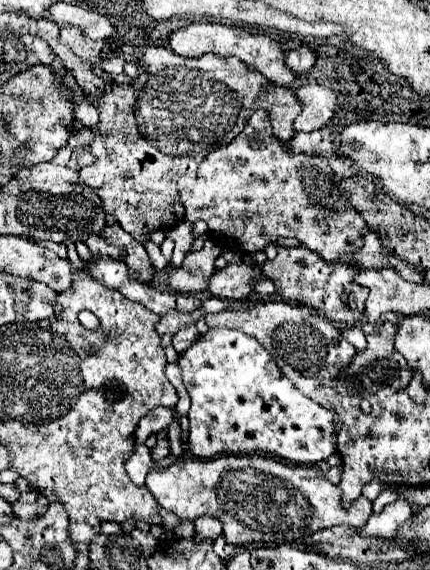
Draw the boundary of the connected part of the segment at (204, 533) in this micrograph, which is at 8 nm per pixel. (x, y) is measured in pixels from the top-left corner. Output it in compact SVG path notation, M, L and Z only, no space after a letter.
M203 515L203 517L197 518L195 521L195 539L197 541L203 541L203 539L217 539L221 535L221 523L217 523L217 519L209 517L209 515Z

